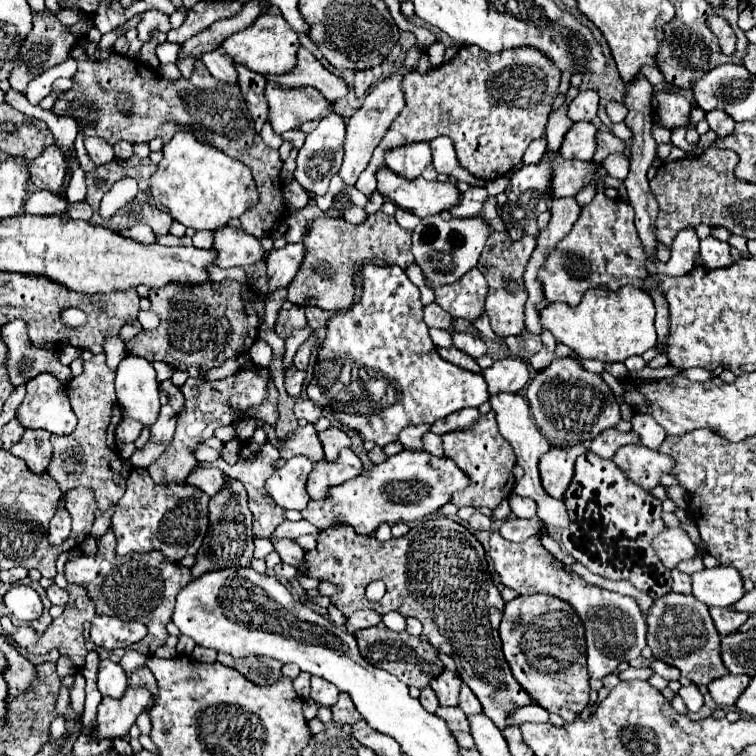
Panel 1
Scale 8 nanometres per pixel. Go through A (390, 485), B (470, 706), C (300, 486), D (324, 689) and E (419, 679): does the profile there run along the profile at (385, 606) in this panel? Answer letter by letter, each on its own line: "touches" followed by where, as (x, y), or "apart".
A: touches (351, 526)
B: touches (474, 695)
C: apart
D: apart
E: touches (430, 642)

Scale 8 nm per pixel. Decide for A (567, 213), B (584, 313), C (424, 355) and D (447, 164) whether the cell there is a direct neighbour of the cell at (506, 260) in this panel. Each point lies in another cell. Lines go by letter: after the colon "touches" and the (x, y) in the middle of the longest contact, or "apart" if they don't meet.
A: touches (523, 284)
B: apart
C: apart
D: apart

